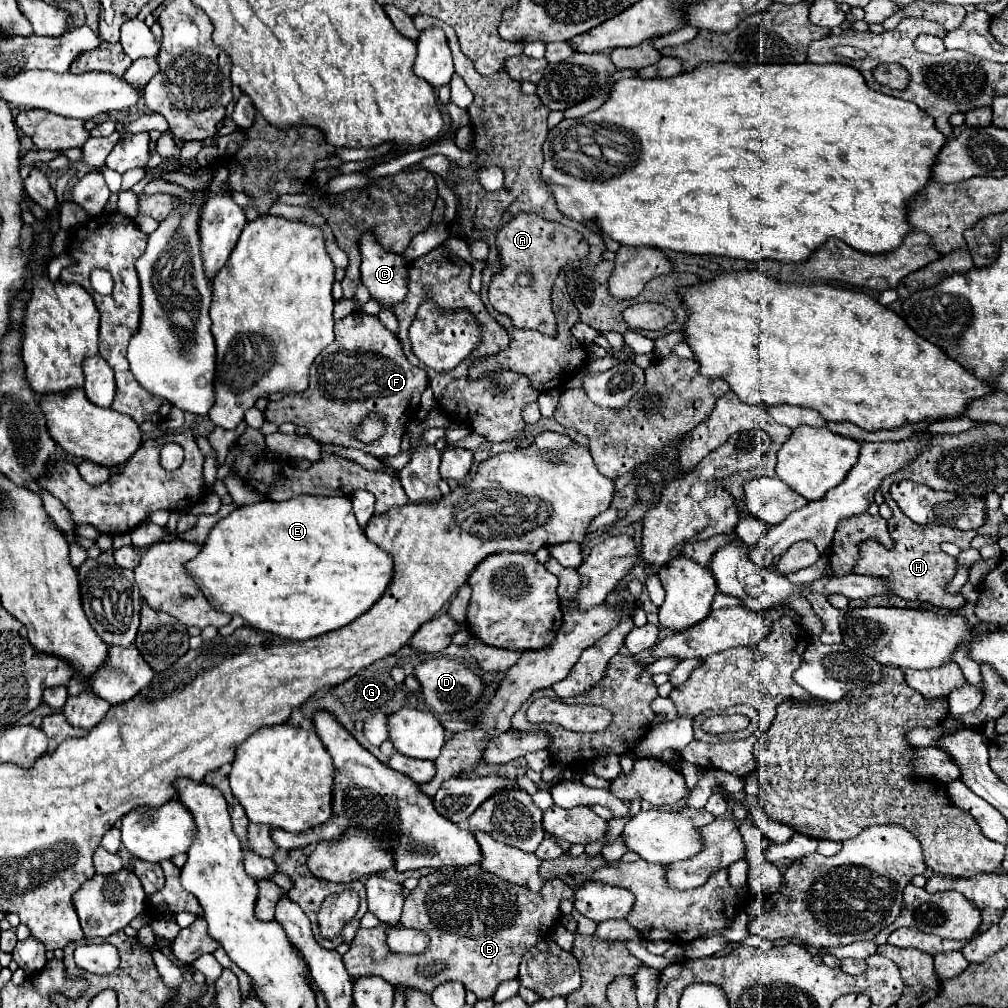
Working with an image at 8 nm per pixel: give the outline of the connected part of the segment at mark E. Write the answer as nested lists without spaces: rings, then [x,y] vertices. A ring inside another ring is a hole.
[[[299,495],[289,501],[263,499],[233,509],[207,535],[199,555],[185,563],[187,575],[203,591],[213,609],[243,617],[253,629],[291,641],[311,639],[335,631],[367,611],[391,581],[391,557],[367,541],[359,529],[347,497]]]

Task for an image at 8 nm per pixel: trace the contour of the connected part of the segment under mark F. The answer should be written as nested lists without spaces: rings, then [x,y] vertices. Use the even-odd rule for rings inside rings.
[[[355,311],[335,323],[335,341],[323,349],[317,357],[317,361],[311,365],[311,381],[309,387],[303,393],[285,395],[279,401],[271,401],[265,409],[265,419],[269,423],[281,425],[285,421],[291,421],[295,425],[305,425],[309,429],[309,435],[319,443],[331,443],[331,445],[343,445],[365,449],[373,457],[393,457],[401,453],[401,435],[405,433],[405,427],[411,419],[417,417],[419,411],[419,399],[421,393],[427,389],[427,373],[415,365],[411,365],[403,353],[403,347],[395,335],[391,335],[379,321],[379,317],[365,315],[363,311]],[[369,411],[379,411],[387,419],[387,431],[381,439],[377,439],[373,445],[363,445],[351,435],[351,427],[361,421],[363,415]]]

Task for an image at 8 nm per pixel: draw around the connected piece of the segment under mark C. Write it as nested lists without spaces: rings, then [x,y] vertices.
[[[373,235],[361,239],[361,281],[383,309],[393,311],[407,293],[407,263],[401,255],[385,251]]]

